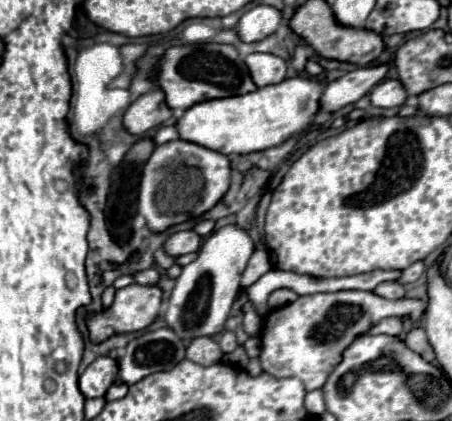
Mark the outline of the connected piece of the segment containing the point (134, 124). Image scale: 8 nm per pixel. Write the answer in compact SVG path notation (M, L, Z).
M151 90L139 96L123 114L123 128L131 136L147 136L149 130L155 130L163 122L167 122L175 112L167 108L161 90Z

